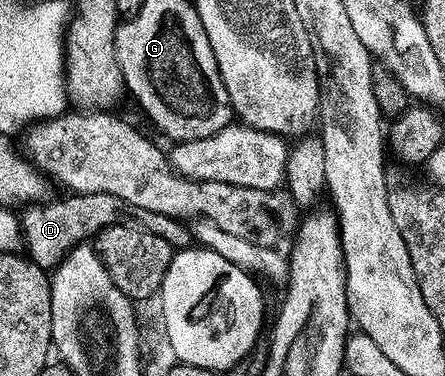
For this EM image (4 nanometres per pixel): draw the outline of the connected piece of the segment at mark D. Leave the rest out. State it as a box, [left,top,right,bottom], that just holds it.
[20,193,192,270]

